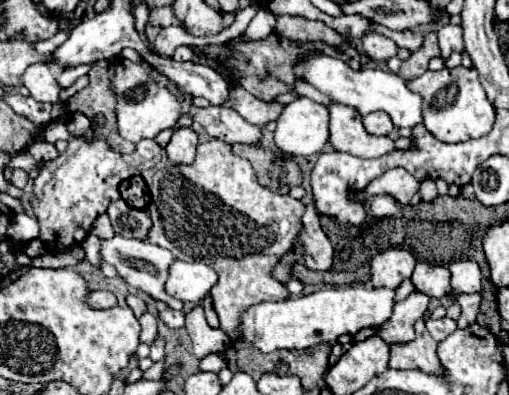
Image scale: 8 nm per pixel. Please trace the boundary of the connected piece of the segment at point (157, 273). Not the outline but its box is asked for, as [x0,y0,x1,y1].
[102,237,183,309]

